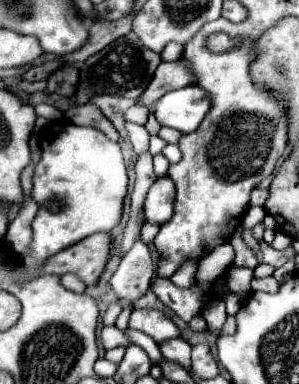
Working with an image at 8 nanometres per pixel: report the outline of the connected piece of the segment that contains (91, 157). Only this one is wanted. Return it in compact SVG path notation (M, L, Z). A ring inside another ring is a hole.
M64 125L64 129L54 133L50 145L42 147L42 159L34 169L32 197L40 203L40 209L32 221L30 251L20 257L24 267L22 279L34 279L34 271L42 259L48 259L92 233L114 229L122 217L126 187L128 175L118 143L106 139L106 135L94 127ZM48 199L64 201L64 209L60 213L48 211L44 207Z

